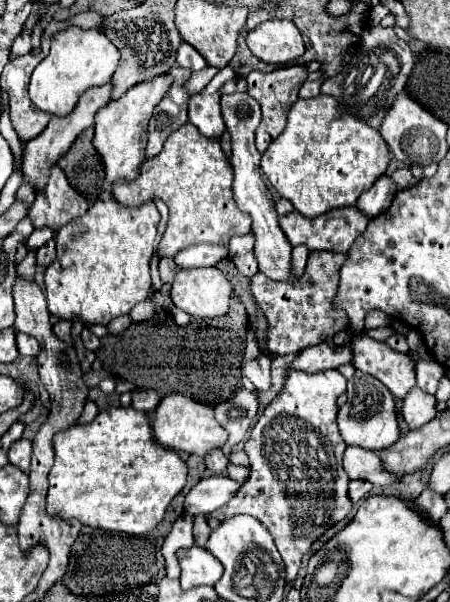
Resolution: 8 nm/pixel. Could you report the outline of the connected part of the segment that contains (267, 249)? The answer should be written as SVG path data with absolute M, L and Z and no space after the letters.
M221 96L221 114L231 136L231 166L235 172L233 182L233 196L239 210L247 212L253 220L253 234L255 234L255 258L259 262L259 272L263 272L271 280L287 280L293 278L291 274L291 244L285 238L279 222L277 212L273 208L273 196L261 176L259 162L261 154L255 148L255 130L261 122L261 108L251 96Z

